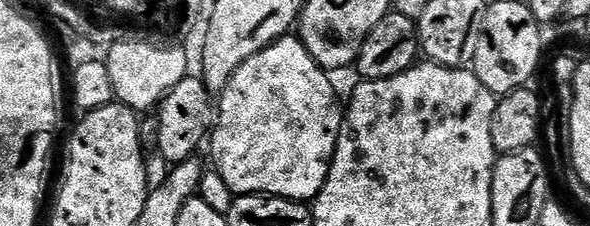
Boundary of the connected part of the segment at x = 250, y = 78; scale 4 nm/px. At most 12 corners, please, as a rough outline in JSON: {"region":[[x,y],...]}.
{"region":[[298,36],[229,79],[209,134],[237,195],[314,202],[344,110]]}

